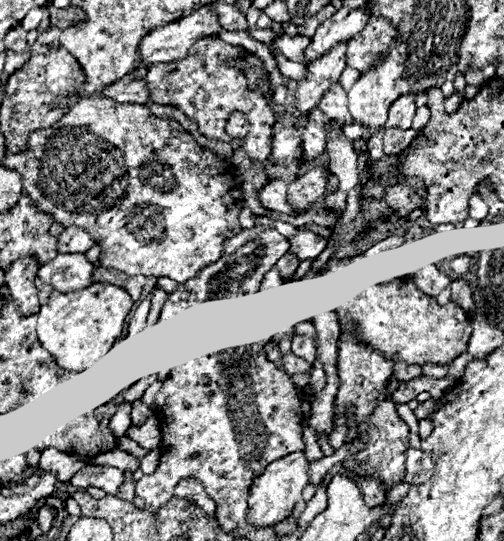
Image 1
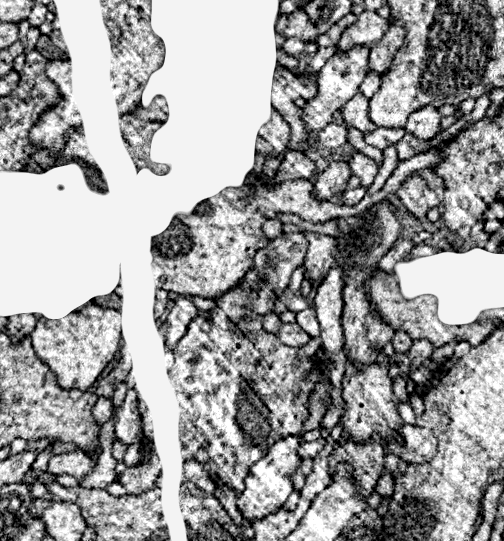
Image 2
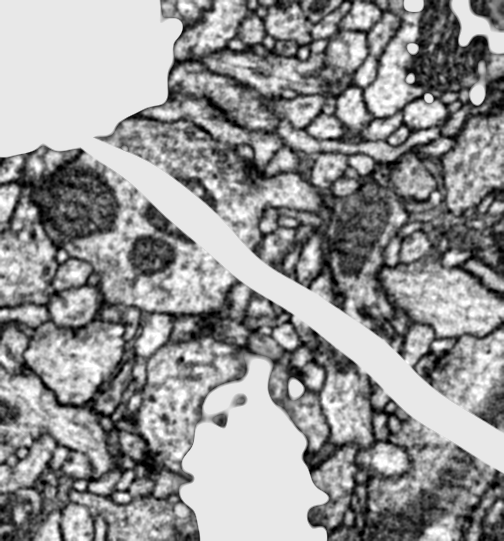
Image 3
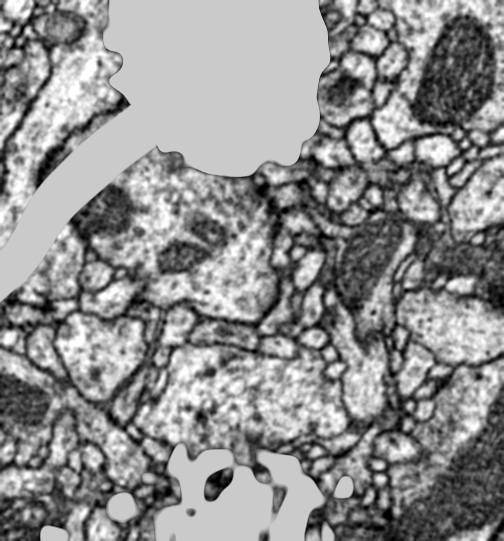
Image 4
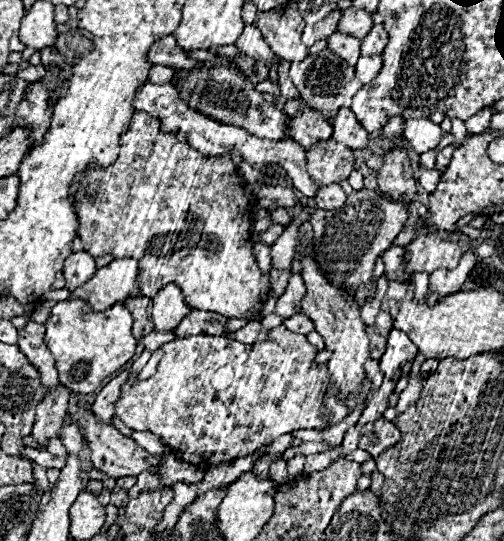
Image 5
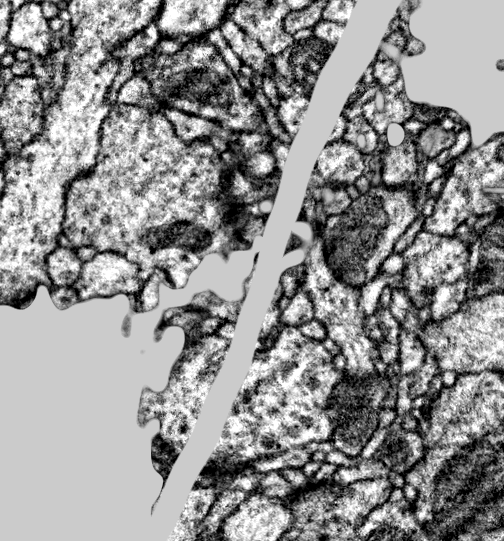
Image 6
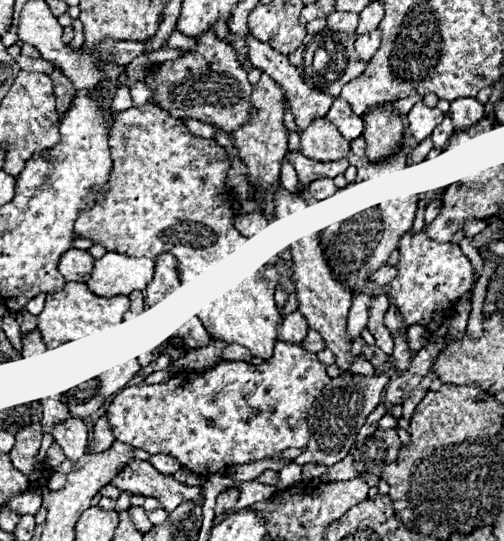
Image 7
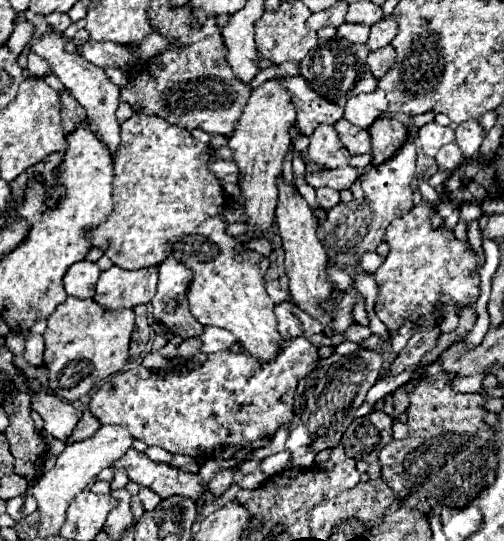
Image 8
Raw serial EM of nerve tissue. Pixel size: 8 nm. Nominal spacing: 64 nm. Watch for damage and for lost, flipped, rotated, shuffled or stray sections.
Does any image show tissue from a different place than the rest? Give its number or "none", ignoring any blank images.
none

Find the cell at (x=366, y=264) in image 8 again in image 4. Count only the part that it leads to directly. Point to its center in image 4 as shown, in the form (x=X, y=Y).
(x=414, y=278)

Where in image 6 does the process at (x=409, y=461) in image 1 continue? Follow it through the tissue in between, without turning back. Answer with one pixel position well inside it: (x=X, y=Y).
(x=401, y=450)

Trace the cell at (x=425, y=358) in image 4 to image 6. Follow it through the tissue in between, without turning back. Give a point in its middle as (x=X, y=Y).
(x=412, y=354)

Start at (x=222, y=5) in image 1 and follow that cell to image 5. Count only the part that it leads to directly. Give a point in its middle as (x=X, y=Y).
(x=251, y=43)

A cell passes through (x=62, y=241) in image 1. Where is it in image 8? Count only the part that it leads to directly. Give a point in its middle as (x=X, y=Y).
(x=80, y=281)

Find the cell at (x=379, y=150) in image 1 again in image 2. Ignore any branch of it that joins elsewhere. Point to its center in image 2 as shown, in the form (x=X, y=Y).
(x=391, y=158)

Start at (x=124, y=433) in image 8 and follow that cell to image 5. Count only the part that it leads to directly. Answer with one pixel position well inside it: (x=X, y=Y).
(x=52, y=530)

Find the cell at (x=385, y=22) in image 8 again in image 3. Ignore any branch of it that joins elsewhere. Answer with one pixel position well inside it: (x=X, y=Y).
(x=383, y=32)

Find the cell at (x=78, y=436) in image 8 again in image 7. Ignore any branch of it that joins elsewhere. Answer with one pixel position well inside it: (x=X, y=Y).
(x=103, y=439)

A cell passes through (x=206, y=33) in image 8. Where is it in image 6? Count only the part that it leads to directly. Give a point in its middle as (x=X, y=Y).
(x=196, y=80)

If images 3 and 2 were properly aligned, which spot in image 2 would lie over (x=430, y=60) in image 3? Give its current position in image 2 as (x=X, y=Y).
(x=434, y=73)

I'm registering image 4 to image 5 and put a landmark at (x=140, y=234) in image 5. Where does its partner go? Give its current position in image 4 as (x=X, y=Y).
(x=157, y=248)

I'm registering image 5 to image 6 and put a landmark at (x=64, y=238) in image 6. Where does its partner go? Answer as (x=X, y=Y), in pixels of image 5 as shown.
(x=79, y=246)

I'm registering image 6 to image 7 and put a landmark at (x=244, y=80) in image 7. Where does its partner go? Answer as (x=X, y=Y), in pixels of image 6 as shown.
(x=230, y=77)

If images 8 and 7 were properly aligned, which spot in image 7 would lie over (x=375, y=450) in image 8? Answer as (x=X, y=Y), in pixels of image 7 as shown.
(x=382, y=465)

